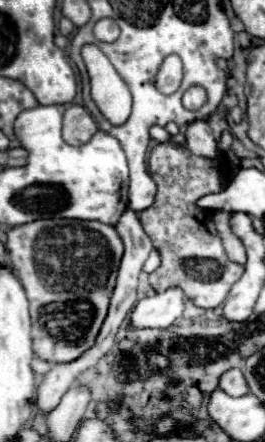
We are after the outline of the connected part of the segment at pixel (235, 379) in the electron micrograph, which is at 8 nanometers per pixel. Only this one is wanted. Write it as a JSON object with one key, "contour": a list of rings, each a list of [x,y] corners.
{"contour":[[[231,369],[229,373],[225,373],[225,377],[221,377],[219,381],[219,389],[223,389],[227,395],[233,395],[233,397],[241,397],[249,393],[247,381],[239,369]]]}

